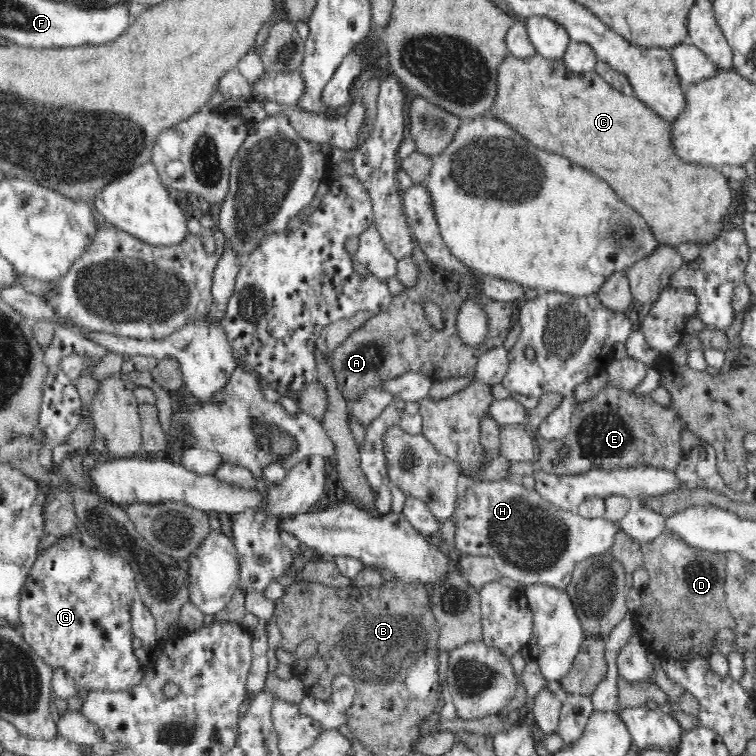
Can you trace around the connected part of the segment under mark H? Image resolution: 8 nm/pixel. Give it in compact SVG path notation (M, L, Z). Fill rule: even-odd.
M502 479L478 481L460 490L456 511L452 514L458 528L453 543L457 549L467 555L486 557L494 561L500 577L514 580L519 586L542 584L550 587L566 589L572 580L572 571L578 562L584 562L592 556L609 554L615 544L619 532L624 532L632 541L640 544L655 544L656 540L664 536L664 516L648 508L629 510L618 520L608 517L583 517L575 510L566 510L552 504L538 489L526 490L518 479Z

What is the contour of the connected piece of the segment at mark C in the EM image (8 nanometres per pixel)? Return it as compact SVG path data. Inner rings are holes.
M508 54L502 64L500 64L498 70L498 104L492 108L492 112L494 112L494 116L498 116L500 120L506 120L510 126L514 126L514 128L516 128L522 136L526 136L528 140L532 140L532 142L536 140L536 144L538 144L542 150L564 154L566 158L574 160L576 164L582 164L584 168L590 168L592 172L598 172L598 176L602 176L606 182L610 182L610 186L618 192L618 196L622 196L622 201L630 207L634 207L638 213L648 221L648 225L650 225L650 228L654 231L654 235L656 235L658 241L664 245L677 247L680 244L684 244L684 242L688 244L691 242L703 248L720 238L725 232L724 230L728 230L728 228L726 228L726 226L728 226L726 218L728 218L729 215L732 216L731 210L732 204L734 204L734 194L732 194L732 187L730 187L729 184L730 180L723 177L720 169L714 167L714 165L702 165L702 163L686 162L686 159L682 159L680 153L676 153L676 147L674 147L674 143L672 143L674 142L672 121L666 122L664 117L654 112L654 109L652 109L650 105L646 105L644 101L638 99L635 95L627 95L612 87L598 72L573 72L566 67L563 58L548 60L540 54L536 54L533 58L518 59Z

